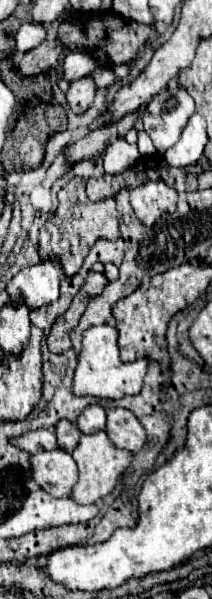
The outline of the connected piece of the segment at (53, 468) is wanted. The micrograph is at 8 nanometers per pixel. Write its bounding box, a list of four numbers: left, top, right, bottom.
[31,449,77,497]

